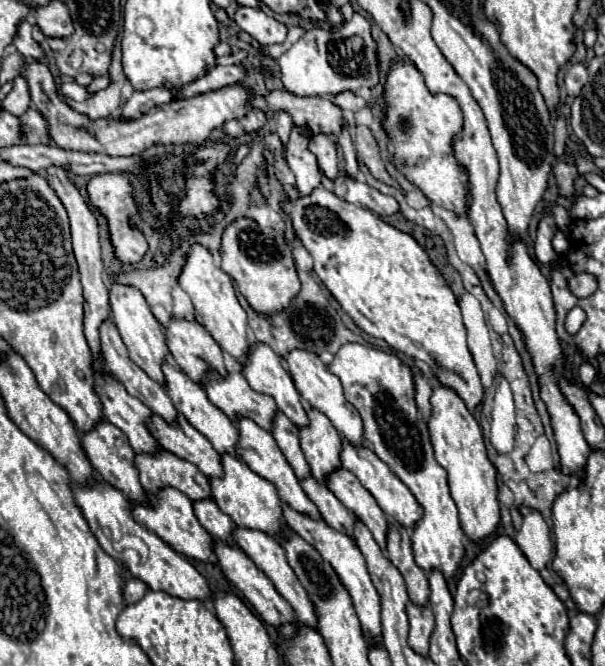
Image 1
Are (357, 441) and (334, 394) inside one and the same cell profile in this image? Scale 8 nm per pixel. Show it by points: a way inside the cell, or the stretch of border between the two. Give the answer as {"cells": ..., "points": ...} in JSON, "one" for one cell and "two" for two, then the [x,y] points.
{"cells":"one","points":[[339,413]]}

